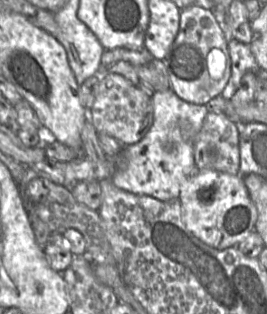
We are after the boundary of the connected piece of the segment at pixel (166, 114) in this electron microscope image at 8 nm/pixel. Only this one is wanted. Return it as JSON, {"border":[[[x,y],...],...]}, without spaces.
{"border":[[[171,89],[155,91],[151,101],[153,123],[138,142],[124,146],[115,156],[112,182],[124,191],[169,201],[179,197],[183,184],[197,171],[194,140],[209,109],[207,104],[194,104],[181,99]]]}

